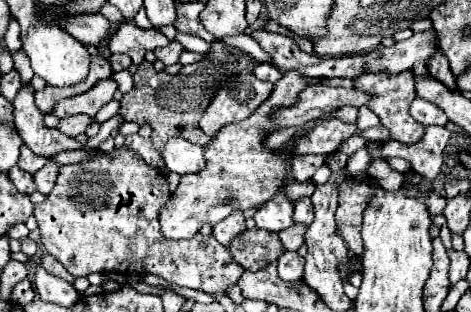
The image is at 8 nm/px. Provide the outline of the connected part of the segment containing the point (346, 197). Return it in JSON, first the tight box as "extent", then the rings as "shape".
{"extent":[335,178,373,255],"shape":[[[354,178],[346,179],[339,186],[339,209],[335,213],[337,229],[343,241],[354,255],[361,255],[363,241],[361,231],[363,211],[371,199],[373,191],[369,189],[369,181],[359,183]]]}

